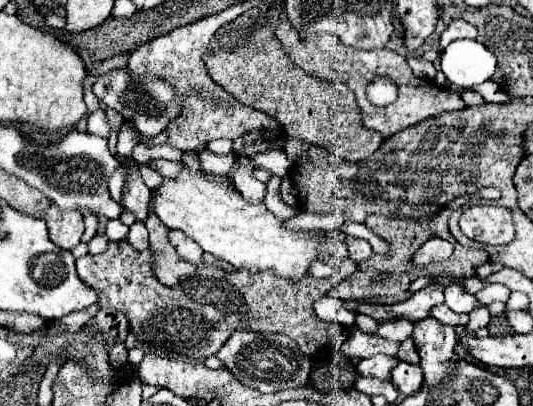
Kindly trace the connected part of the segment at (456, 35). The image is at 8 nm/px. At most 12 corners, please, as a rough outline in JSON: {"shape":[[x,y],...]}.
{"shape":[[463,18],[451,20],[441,34],[441,50],[459,38],[477,38],[477,28]]}

